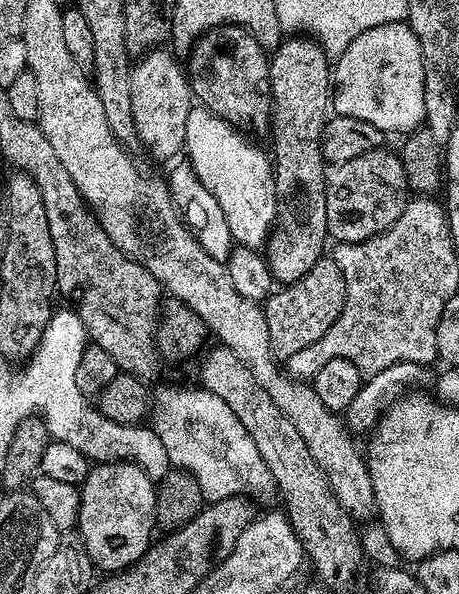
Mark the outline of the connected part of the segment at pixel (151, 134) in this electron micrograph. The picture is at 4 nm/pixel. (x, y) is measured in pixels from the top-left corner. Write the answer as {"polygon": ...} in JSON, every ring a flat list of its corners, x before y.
{"polygon":[[160,46,144,52,131,65,131,97,133,98,132,118,135,127,135,140,143,143,159,160,174,161,175,155,185,148,185,126,189,122,189,114,193,107,193,95,188,73,184,65,178,64,176,53]]}

